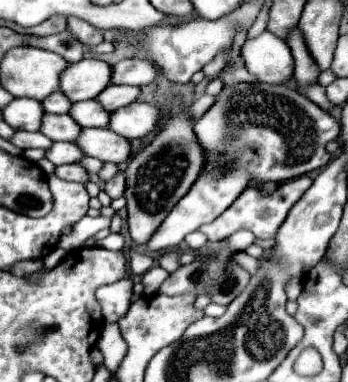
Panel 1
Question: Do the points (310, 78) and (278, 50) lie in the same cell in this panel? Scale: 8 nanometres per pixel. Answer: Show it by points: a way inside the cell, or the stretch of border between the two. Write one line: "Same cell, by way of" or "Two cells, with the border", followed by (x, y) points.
Two cells, with the border (287, 41), (295, 62), (292, 82)

